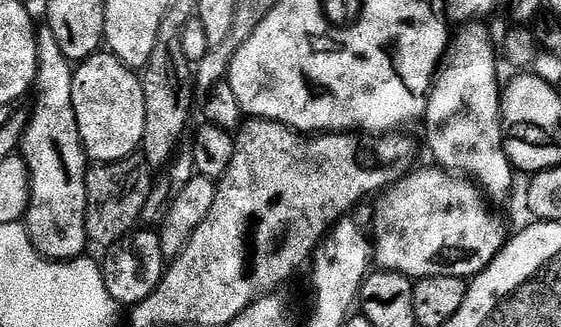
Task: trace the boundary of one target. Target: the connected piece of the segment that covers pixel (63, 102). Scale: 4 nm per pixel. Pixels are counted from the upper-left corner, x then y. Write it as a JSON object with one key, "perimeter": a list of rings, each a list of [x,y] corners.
{"perimeter":[[[44,28],[39,31],[36,46],[38,48],[38,90],[40,100],[36,111],[31,111],[28,120],[28,131],[24,134],[22,157],[32,173],[32,202],[28,205],[26,225],[28,235],[40,257],[57,262],[70,262],[79,258],[89,249],[90,243],[86,232],[86,176],[88,175],[89,159],[84,153],[84,145],[78,132],[78,120],[72,107],[72,71],[73,63],[58,48],[58,40],[54,40],[54,32]]]}

